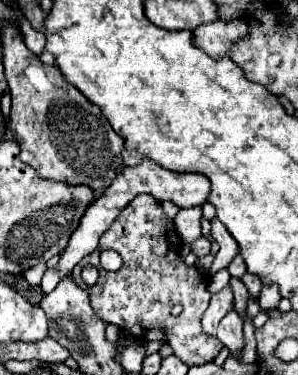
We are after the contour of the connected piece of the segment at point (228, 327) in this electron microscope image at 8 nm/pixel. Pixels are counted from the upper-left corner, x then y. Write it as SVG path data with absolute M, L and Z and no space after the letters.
M232 309L218 325L218 339L228 347L232 357L240 357L244 349L244 333L242 333L244 321L238 317L238 313Z

